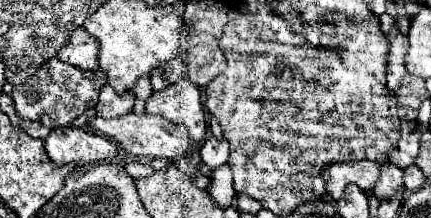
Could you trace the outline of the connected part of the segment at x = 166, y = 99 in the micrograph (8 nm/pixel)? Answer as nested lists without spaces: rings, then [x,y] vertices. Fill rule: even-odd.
[[[172,84],[162,92],[154,92],[146,102],[148,114],[160,114],[181,125],[196,142],[206,138],[206,116],[200,100],[200,90],[190,84]]]

